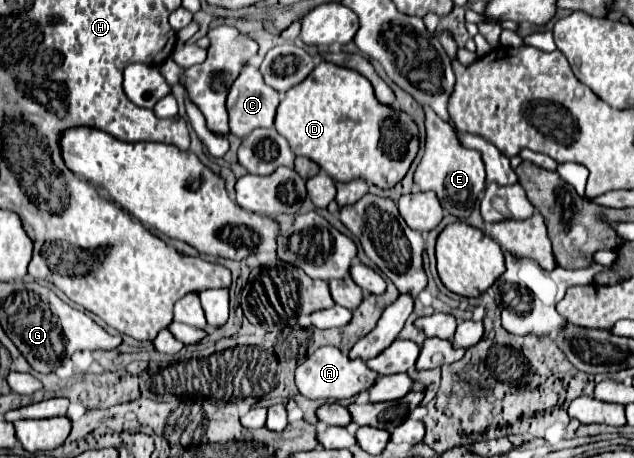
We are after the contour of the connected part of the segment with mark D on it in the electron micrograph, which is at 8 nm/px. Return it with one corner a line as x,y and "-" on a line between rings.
321,62
299,86
291,88
285,94
277,110
275,128
291,144
297,156
305,156
317,162
321,170
325,170
335,182
351,182
357,178
365,178
365,182
387,190
403,180
403,176
407,174
413,162
413,158
407,156
407,146
413,134
411,130
403,132
401,120
399,124
389,124
395,120
397,120
397,112
375,98
375,92
367,78
363,78
355,70
341,68
331,62

